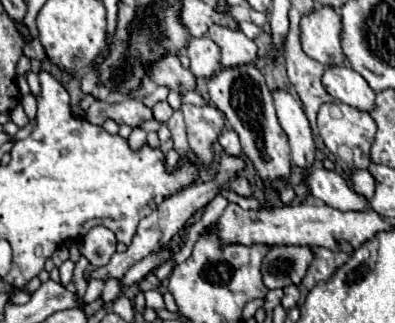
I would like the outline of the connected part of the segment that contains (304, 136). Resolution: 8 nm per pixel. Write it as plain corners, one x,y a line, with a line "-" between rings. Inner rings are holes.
278,90
274,92
274,104
278,112
278,122
290,138
292,164
298,166
300,170
312,168
316,164
316,158
314,158
316,146
312,140
310,124
304,114
302,102
298,102
298,98
294,98
290,92

